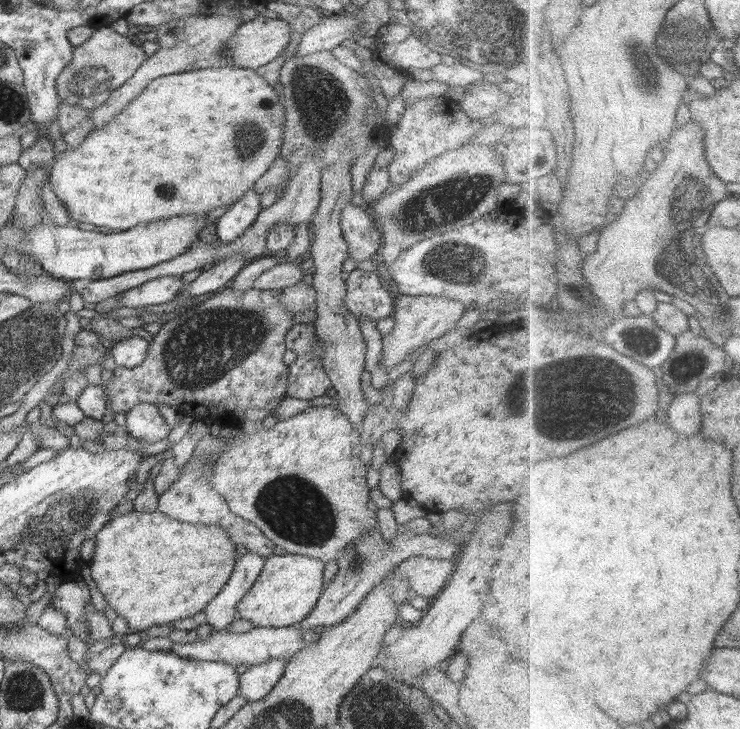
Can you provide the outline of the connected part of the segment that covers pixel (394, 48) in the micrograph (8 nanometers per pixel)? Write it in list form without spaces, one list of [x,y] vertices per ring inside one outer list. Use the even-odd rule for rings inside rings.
[[[414,34],[399,43],[384,44],[380,50],[392,66],[406,70],[424,70],[440,64],[440,54],[431,50]]]

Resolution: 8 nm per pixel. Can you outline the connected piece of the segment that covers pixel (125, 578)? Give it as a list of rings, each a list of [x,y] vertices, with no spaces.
[[[133,510],[124,515],[112,517],[104,525],[104,528],[96,533],[94,540],[96,542],[95,554],[87,562],[92,580],[96,583],[98,590],[102,592],[107,604],[110,604],[119,616],[126,618],[127,626],[134,633],[146,631],[150,626],[168,625],[170,622],[190,618],[194,614],[202,612],[208,606],[208,603],[224,588],[238,558],[236,556],[236,546],[230,541],[230,537],[225,533],[225,530],[217,524],[186,524],[186,522],[180,522],[179,520],[172,520],[160,511],[140,512],[139,510]]]

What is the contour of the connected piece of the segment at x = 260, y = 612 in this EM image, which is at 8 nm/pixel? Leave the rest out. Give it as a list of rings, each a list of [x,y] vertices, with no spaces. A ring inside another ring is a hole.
[[[300,554],[272,555],[266,557],[262,570],[248,592],[238,601],[237,611],[241,618],[249,620],[254,627],[260,628],[282,628],[298,626],[307,614],[312,612],[320,595],[323,593],[322,579],[324,578],[325,562],[320,562],[309,556]]]

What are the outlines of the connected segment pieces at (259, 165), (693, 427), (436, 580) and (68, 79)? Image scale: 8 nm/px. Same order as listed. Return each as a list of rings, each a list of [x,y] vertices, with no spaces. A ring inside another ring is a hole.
[[[208,67],[194,69],[190,72],[179,72],[178,74],[161,76],[154,79],[139,95],[134,98],[128,108],[114,116],[112,122],[108,122],[102,130],[96,128],[80,144],[80,147],[71,149],[68,146],[65,151],[56,155],[49,164],[48,182],[52,185],[56,196],[65,204],[69,210],[71,220],[74,224],[88,222],[96,227],[110,229],[112,231],[124,232],[134,228],[137,224],[154,222],[155,220],[166,220],[174,216],[205,216],[209,211],[220,206],[233,205],[247,194],[256,180],[264,176],[272,162],[281,154],[282,128],[285,128],[286,113],[280,96],[271,84],[256,70],[240,67]]]
[[[684,392],[675,397],[669,414],[669,423],[678,428],[684,436],[698,434],[705,428],[704,415],[702,412],[703,398],[694,392]]]
[[[417,556],[403,560],[395,570],[399,571],[402,577],[409,577],[409,588],[413,595],[430,599],[445,587],[455,566],[455,558],[442,560]]]
[[[110,26],[95,29],[92,36],[84,42],[84,44],[75,47],[72,54],[72,62],[66,65],[62,72],[58,73],[55,78],[55,87],[58,96],[61,98],[61,102],[67,102],[68,104],[80,104],[88,111],[93,111],[95,108],[102,106],[106,99],[111,94],[102,94],[104,90],[108,90],[108,80],[106,80],[106,88],[100,88],[100,94],[96,92],[96,84],[100,80],[94,80],[94,94],[86,94],[86,88],[80,88],[80,82],[78,80],[84,80],[82,76],[94,68],[104,68],[110,76],[114,76],[116,80],[112,80],[112,92],[117,88],[120,88],[134,73],[138,70],[138,67],[147,60],[147,55],[141,46],[135,45],[131,41],[130,36],[122,35],[114,31]],[[74,76],[80,76],[80,78],[74,78]],[[74,82],[78,84],[78,88],[74,86]]]

